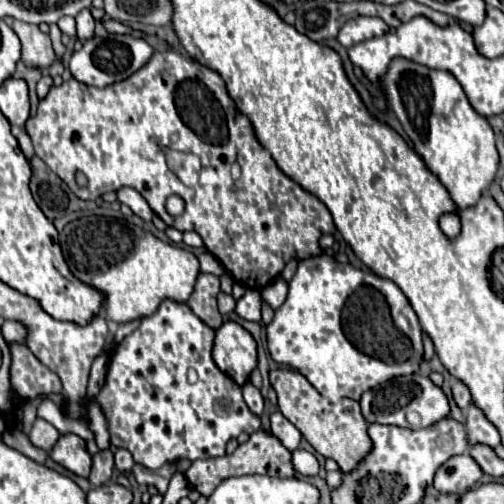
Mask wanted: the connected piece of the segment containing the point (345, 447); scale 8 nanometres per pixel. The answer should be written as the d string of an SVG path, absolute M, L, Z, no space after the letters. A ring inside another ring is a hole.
M291 369L269 371L269 381L279 399L279 411L301 431L317 453L335 459L341 471L347 473L357 461L361 461L361 457L365 457L365 453L369 453L371 441L367 435L367 421L361 415L357 401L341 399L337 403L323 403L315 387L299 371Z

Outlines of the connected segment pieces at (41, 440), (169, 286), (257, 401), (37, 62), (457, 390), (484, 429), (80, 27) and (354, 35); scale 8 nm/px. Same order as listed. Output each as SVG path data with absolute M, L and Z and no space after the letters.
M37 419L37 421L33 423L31 431L29 431L29 439L31 439L31 443L33 443L35 447L41 447L41 449L49 451L49 449L57 443L59 431L57 431L51 423L47 423L45 419Z
M79 217L63 227L59 245L71 273L103 295L105 317L115 323L153 315L163 299L185 303L199 275L199 261L191 251L165 243L123 219Z
M247 381L247 383L243 385L243 397L245 397L245 403L249 405L249 409L251 409L255 415L261 415L265 401L263 401L263 397L261 397L259 389L257 389L257 387L253 387L253 383L251 383L251 381Z
M7 17L5 23L19 35L23 45L23 61L31 67L49 67L55 59L55 51L51 47L49 35L41 33L37 25L29 25L23 21L17 21L13 17Z
M453 381L451 391L453 391L453 401L457 403L457 407L459 407L459 409L465 409L465 407L471 403L469 391L465 389L465 385L461 385L461 381Z
M473 403L467 409L465 427L467 427L467 437L469 437L469 445L471 447L477 445L477 443L483 443L483 445L495 449L499 445L499 433L495 429L495 425L485 421L485 415Z
M83 9L83 11L75 17L75 21L77 21L77 37L79 37L81 41L87 41L89 37L93 37L95 19L93 19L93 15L91 15L89 9Z
M355 17L343 25L337 39L343 47L351 47L361 41L381 37L387 31L389 31L389 25L385 25L385 21L381 21L379 17Z

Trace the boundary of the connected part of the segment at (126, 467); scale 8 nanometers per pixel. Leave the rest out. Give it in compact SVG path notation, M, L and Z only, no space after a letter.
M117 449L117 451L115 451L115 467L117 467L121 473L123 473L123 471L131 471L133 465L135 465L135 461L133 461L133 457L131 457L131 453L129 453L127 449Z

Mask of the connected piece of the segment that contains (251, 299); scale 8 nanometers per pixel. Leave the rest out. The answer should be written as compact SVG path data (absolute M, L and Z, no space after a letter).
M247 291L239 301L237 301L237 313L239 313L239 317L243 317L243 319L247 319L247 321L261 321L261 313L259 313L259 309L261 309L261 297L259 297L259 293L257 291Z

